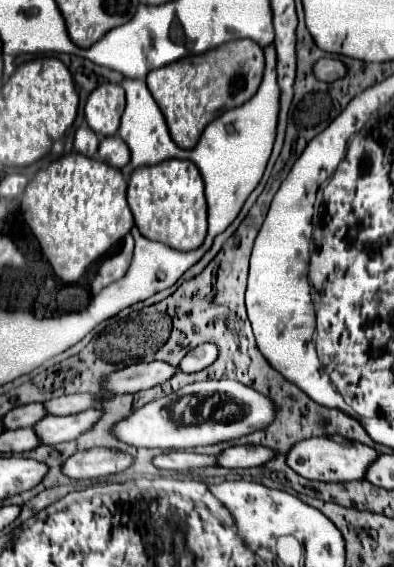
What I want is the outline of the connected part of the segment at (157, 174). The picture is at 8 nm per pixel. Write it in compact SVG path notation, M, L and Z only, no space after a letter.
M167 159L157 165L137 167L127 187L129 209L143 237L161 241L173 249L191 251L199 247L207 233L207 205L201 175L191 161Z

